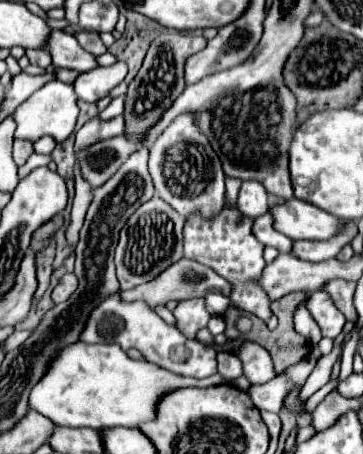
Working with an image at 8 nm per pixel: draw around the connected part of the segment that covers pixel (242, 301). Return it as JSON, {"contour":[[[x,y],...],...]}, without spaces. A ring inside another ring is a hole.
{"contour":[[[223,207],[223,211],[209,221],[201,219],[199,215],[187,217],[183,235],[185,235],[185,257],[199,261],[201,265],[207,265],[215,273],[225,277],[233,285],[231,301],[235,307],[253,313],[263,321],[269,321],[271,301],[267,301],[267,295],[263,295],[263,289],[257,285],[257,279],[265,267],[263,245],[251,235],[251,219],[243,217],[237,209]]]}

